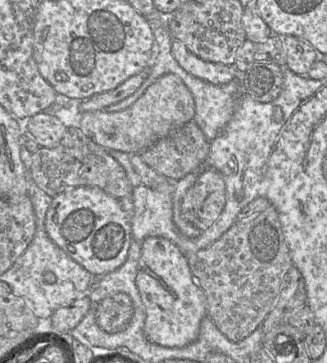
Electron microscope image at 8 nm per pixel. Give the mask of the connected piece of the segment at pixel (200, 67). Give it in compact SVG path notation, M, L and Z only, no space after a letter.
M173 39L172 54L185 71L211 84L223 85L239 78L233 65L205 61L189 51L179 40Z

